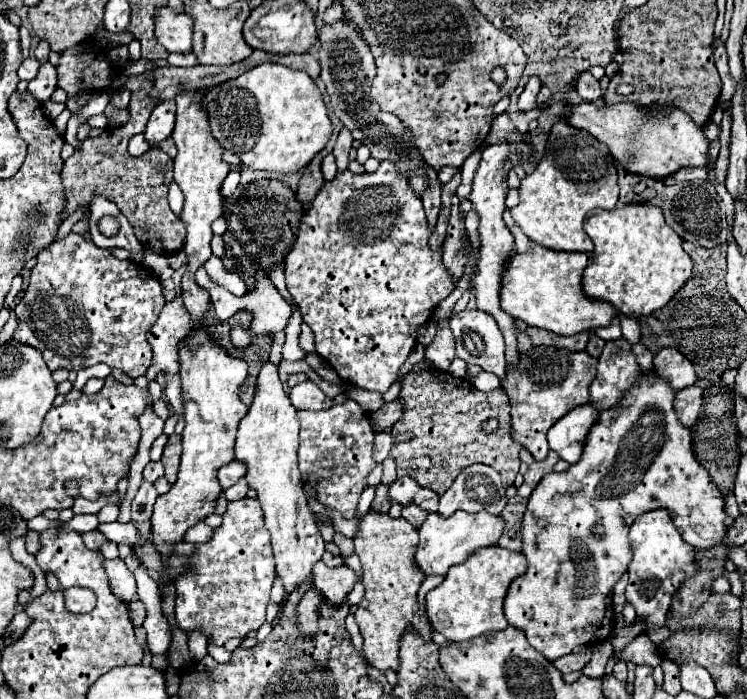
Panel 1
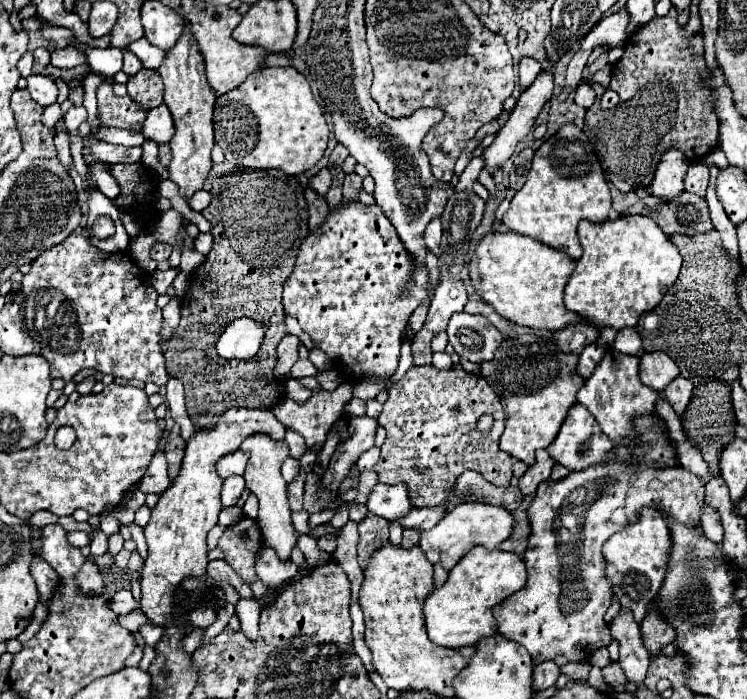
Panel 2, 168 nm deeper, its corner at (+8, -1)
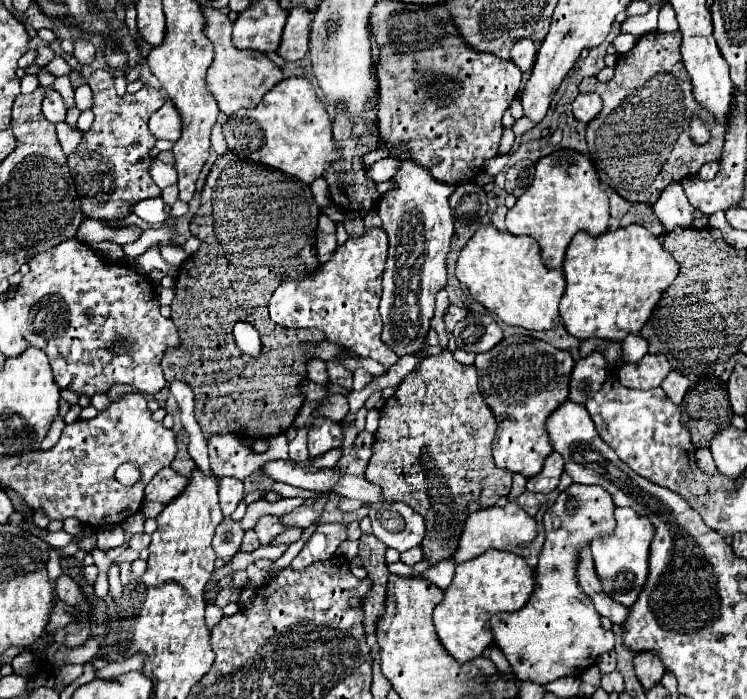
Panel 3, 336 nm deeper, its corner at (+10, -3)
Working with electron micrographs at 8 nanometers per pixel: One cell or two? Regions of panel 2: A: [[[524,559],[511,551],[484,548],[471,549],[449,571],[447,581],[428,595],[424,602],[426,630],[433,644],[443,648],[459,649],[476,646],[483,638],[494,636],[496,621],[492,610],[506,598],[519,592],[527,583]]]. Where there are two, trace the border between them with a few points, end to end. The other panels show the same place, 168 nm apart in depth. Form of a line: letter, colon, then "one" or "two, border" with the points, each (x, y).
A: one

